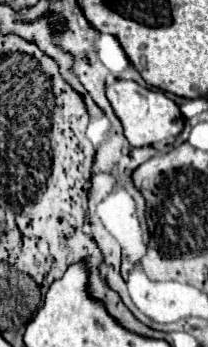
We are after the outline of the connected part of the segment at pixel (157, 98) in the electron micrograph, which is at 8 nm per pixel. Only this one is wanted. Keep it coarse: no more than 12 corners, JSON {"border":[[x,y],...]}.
{"border":[[106,80],[106,98],[132,146],[176,138],[178,106],[160,90]]}

